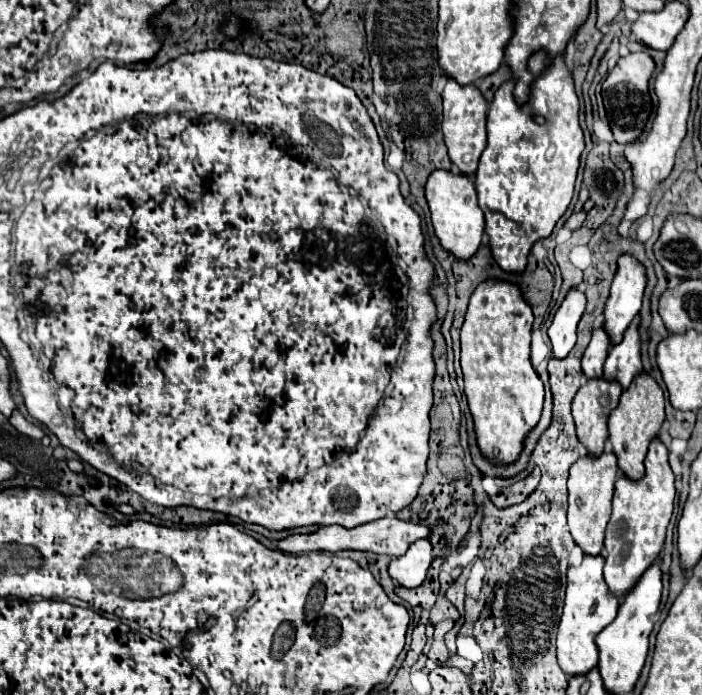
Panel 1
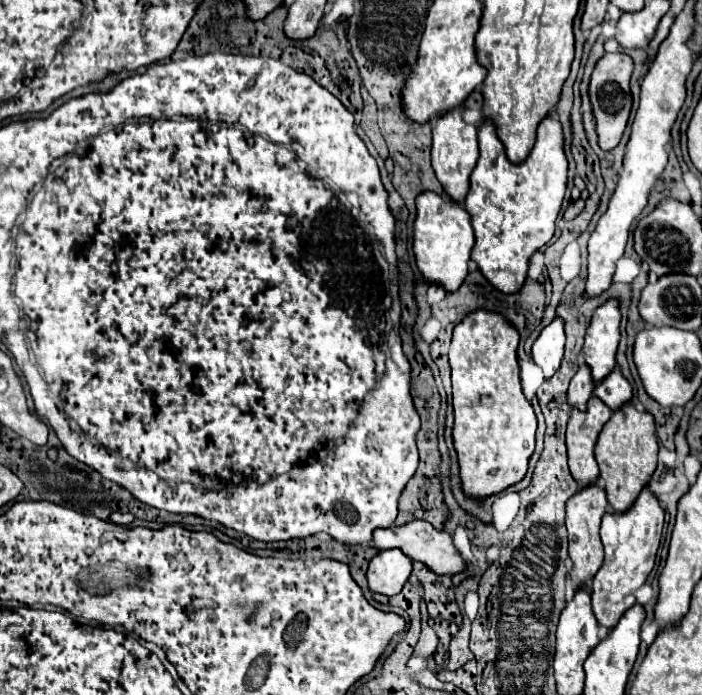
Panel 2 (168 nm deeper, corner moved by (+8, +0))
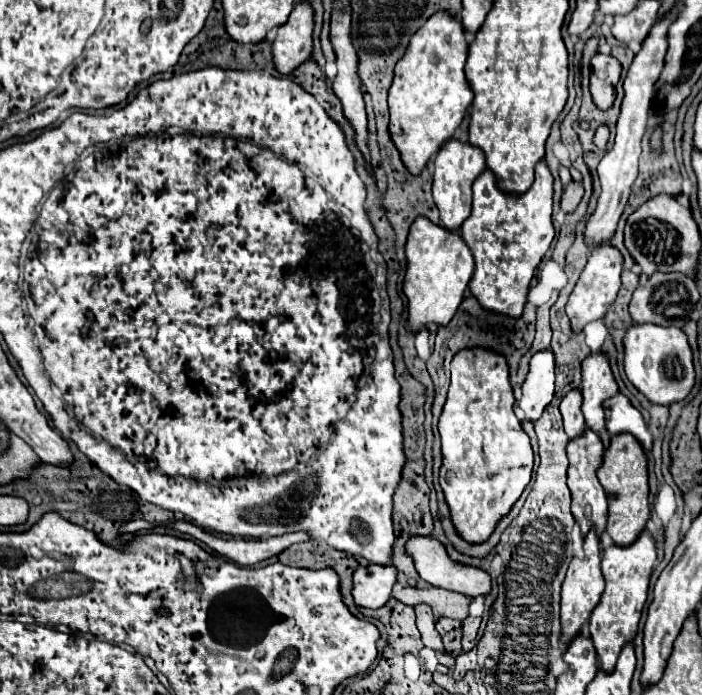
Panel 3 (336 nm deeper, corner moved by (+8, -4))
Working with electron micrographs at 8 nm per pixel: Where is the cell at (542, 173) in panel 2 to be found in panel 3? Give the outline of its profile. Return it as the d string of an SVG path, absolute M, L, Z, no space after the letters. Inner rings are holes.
M545 159L535 169L535 183L523 195L505 195L487 169L473 183L473 213L461 227L461 237L475 257L475 273L469 283L473 297L493 313L521 317L527 303L527 291L541 257L553 241L553 175Z

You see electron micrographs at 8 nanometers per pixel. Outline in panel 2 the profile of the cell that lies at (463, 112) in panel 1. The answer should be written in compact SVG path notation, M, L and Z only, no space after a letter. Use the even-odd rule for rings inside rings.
M465 107L451 109L443 113L435 123L433 123L433 149L431 149L431 161L433 169L437 173L437 179L441 181L443 189L447 195L455 201L463 201L467 191L469 191L469 175L479 159L479 149L477 149L477 125L469 125L463 121L463 111Z

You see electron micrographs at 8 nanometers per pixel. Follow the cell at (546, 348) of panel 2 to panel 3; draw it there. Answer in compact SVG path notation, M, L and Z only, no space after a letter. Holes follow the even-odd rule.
M539 351L531 357L529 373L523 383L523 393L519 399L519 407L525 413L525 419L535 423L545 407L553 399L553 383L555 383L555 359L551 351Z

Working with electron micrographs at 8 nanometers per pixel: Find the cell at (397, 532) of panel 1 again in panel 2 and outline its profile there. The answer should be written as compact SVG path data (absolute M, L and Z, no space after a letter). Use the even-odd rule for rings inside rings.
M411 521L411 523L405 523L405 525L399 525L399 527L387 527L387 529L375 529L373 533L373 547L377 551L383 551L383 549L401 549L403 553L407 553L413 561L421 561L425 563L429 569L433 569L435 573L439 575L453 575L453 573L459 573L463 571L465 567L465 561L461 557L461 553L455 549L453 545L453 539L447 531L437 531L431 523L427 521Z

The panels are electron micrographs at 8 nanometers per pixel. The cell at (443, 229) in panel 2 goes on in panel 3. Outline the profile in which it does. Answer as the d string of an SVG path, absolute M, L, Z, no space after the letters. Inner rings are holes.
M419 217L409 231L409 239L405 245L405 259L407 259L407 271L403 281L403 293L409 301L409 319L407 329L411 333L419 333L423 329L443 327L451 321L451 317L457 313L465 289L473 277L473 255L465 241L449 231L431 223L425 217Z

